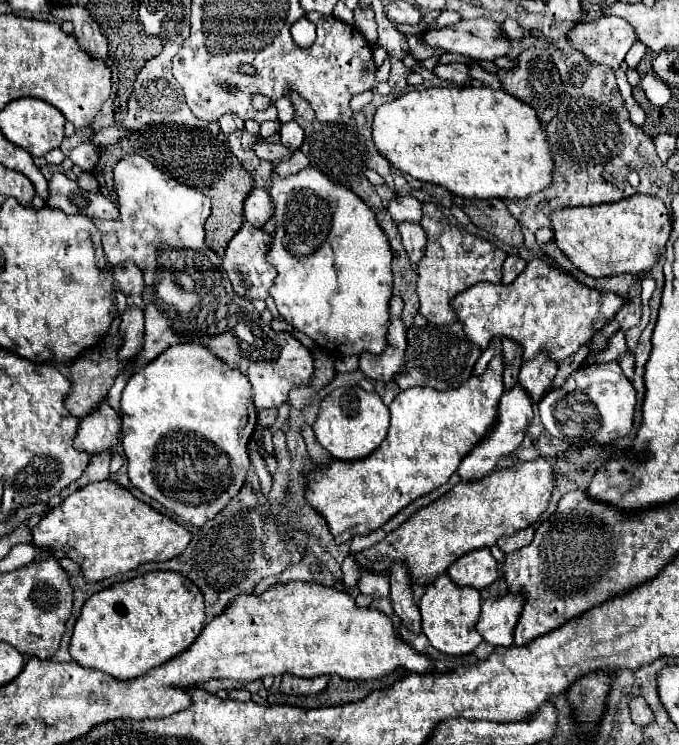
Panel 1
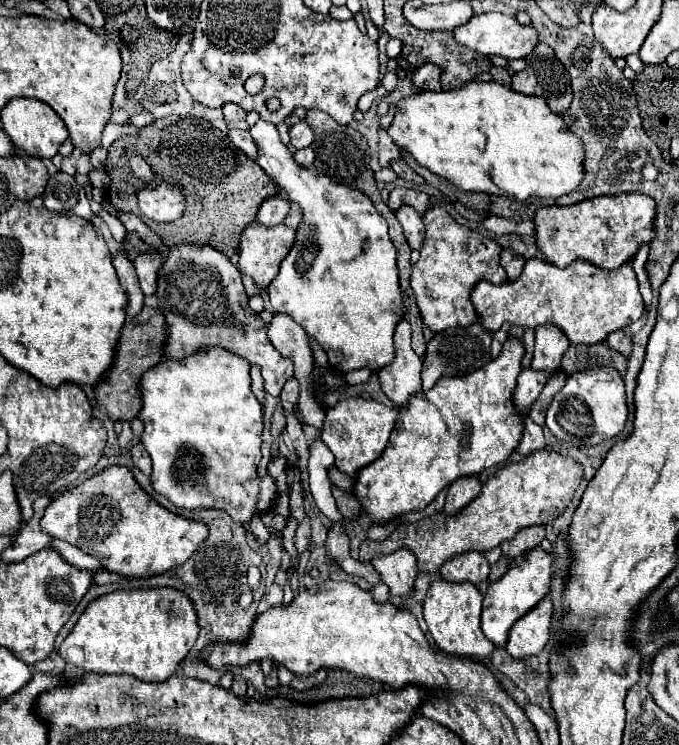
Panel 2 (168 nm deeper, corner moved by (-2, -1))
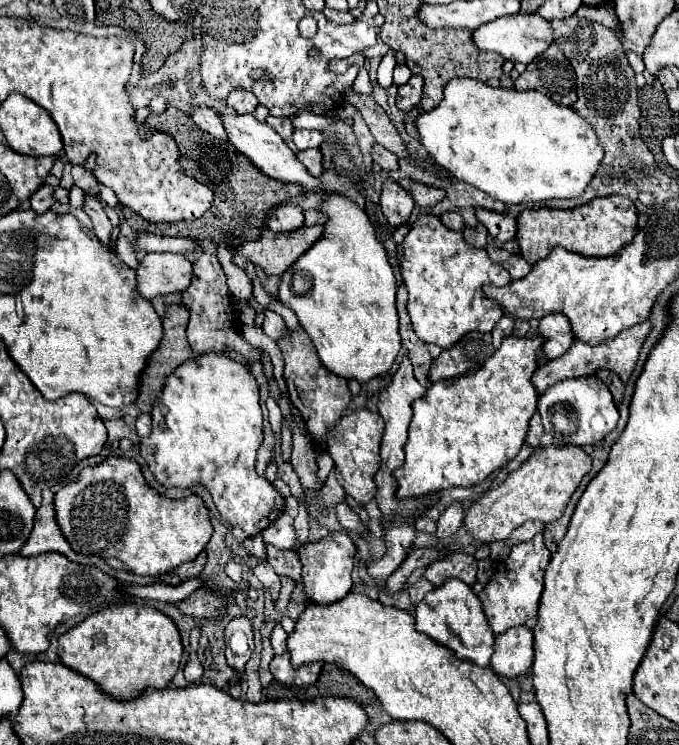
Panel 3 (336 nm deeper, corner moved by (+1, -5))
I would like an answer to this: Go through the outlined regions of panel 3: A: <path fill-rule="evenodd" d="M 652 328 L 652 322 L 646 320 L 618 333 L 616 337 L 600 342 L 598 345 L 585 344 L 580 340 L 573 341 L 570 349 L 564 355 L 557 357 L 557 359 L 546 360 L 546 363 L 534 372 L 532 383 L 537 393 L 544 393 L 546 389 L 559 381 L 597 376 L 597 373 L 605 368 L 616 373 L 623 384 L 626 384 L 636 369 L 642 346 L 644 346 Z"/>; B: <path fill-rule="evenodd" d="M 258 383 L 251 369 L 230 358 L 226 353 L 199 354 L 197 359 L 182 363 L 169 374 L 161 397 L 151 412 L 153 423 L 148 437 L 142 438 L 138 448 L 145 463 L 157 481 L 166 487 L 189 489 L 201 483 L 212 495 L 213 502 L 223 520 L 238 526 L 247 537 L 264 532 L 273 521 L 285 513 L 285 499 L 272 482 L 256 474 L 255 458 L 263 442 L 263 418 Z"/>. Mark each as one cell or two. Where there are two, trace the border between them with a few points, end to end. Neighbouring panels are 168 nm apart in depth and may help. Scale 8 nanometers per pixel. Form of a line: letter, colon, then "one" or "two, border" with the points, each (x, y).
A: one
B: one

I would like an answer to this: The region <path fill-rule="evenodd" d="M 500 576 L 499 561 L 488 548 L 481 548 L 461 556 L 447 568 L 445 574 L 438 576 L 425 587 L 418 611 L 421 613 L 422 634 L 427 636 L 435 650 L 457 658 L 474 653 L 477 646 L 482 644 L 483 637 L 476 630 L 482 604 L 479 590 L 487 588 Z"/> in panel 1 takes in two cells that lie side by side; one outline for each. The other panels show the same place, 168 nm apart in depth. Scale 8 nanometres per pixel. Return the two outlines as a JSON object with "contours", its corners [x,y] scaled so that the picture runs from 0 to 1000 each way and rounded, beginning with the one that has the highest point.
{"contours":[[[[719,736],[679,746],[658,762],[657,770],[670,784],[695,787],[701,792],[717,789],[739,773],[735,753]]],[[[655,769],[630,784],[624,795],[616,811],[616,820],[620,823],[622,851],[629,854],[633,866],[664,883],[698,877],[703,867],[713,860],[701,846],[710,811],[707,793],[695,787],[670,784]]]]}

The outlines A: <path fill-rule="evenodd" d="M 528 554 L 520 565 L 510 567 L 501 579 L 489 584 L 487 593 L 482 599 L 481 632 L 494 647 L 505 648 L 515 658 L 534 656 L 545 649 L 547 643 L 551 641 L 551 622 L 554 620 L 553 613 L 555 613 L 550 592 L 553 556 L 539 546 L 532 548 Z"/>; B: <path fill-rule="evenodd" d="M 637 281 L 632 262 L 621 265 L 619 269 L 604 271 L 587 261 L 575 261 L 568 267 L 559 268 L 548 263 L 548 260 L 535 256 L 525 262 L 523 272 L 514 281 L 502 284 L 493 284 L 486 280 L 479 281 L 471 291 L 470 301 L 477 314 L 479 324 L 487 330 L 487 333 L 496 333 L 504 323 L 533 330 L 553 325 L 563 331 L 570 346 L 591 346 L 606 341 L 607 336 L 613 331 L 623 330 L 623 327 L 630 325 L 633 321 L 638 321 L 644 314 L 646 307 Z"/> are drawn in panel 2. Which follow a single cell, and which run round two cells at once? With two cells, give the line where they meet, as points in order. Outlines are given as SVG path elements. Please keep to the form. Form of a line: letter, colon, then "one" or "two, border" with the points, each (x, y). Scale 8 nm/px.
A: two, border (550, 592), (545, 594), (509, 629), (504, 647)
B: one

